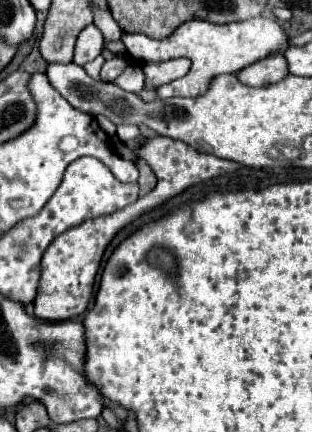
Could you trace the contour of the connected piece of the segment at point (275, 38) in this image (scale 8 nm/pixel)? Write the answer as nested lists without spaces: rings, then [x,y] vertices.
[[[258,16],[258,18],[250,18],[244,22],[230,22],[230,24],[190,20],[190,22],[184,22],[172,36],[164,40],[152,40],[144,34],[122,34],[122,42],[126,44],[126,52],[134,62],[164,62],[172,58],[192,60],[192,68],[184,78],[178,78],[158,88],[158,98],[200,96],[210,88],[210,82],[216,76],[238,74],[242,68],[290,48],[290,36],[284,32],[278,20],[270,16]]]

